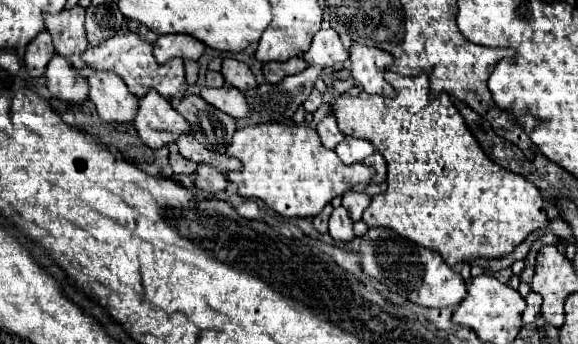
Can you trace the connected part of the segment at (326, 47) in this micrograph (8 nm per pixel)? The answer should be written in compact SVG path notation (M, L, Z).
M325 27L313 37L313 45L303 57L309 65L333 67L335 63L345 63L349 59L349 53L345 51L337 31Z

